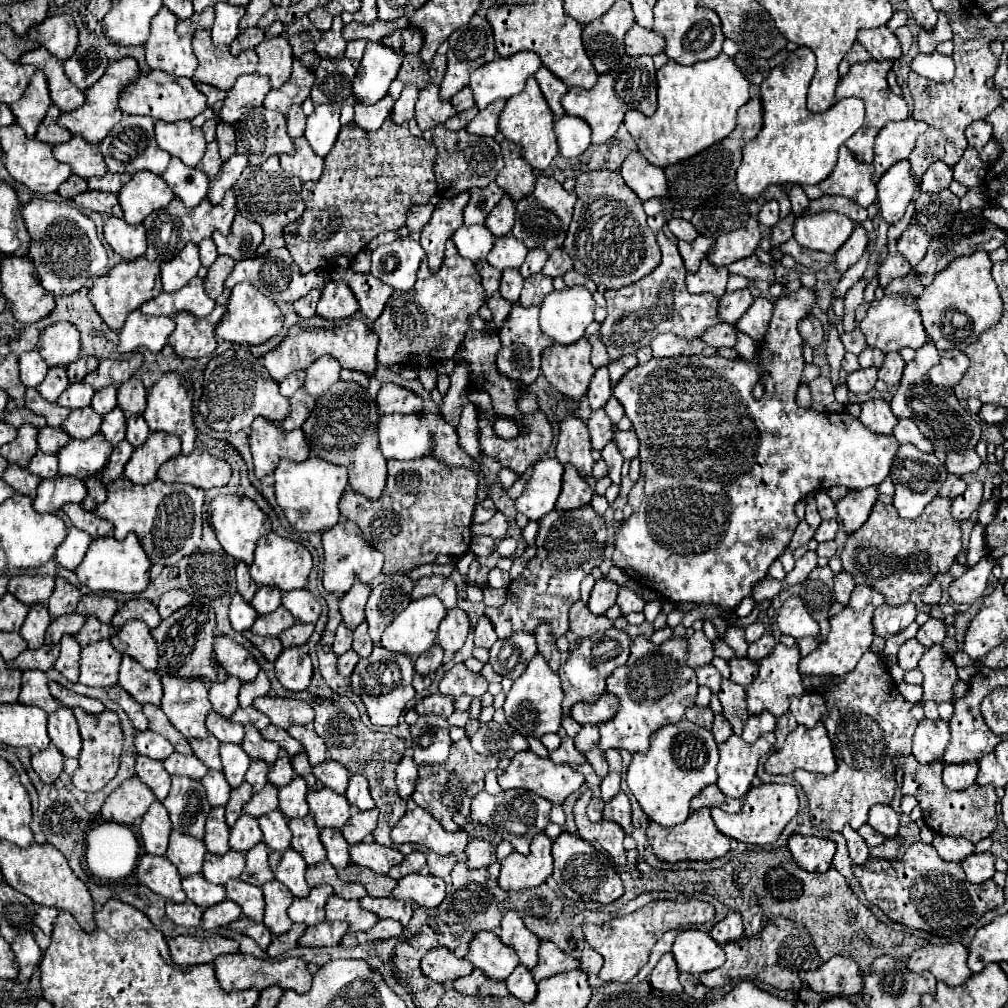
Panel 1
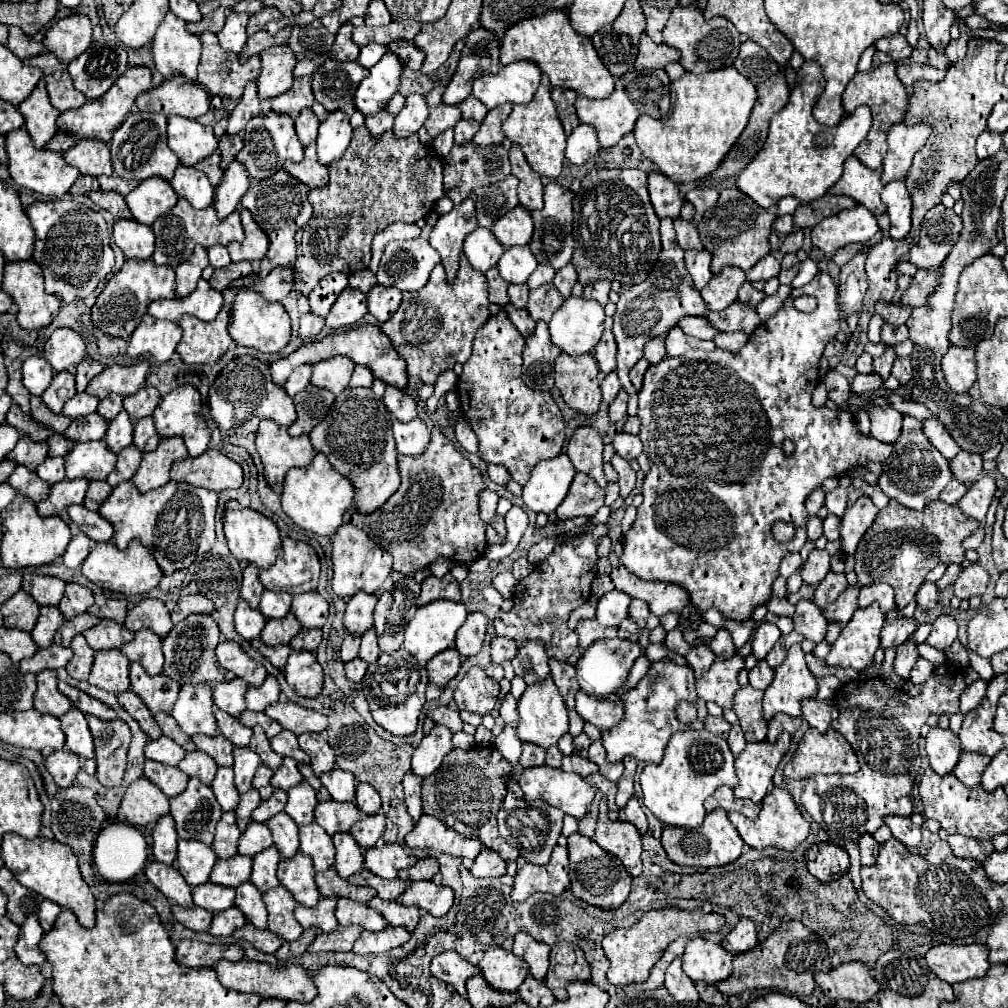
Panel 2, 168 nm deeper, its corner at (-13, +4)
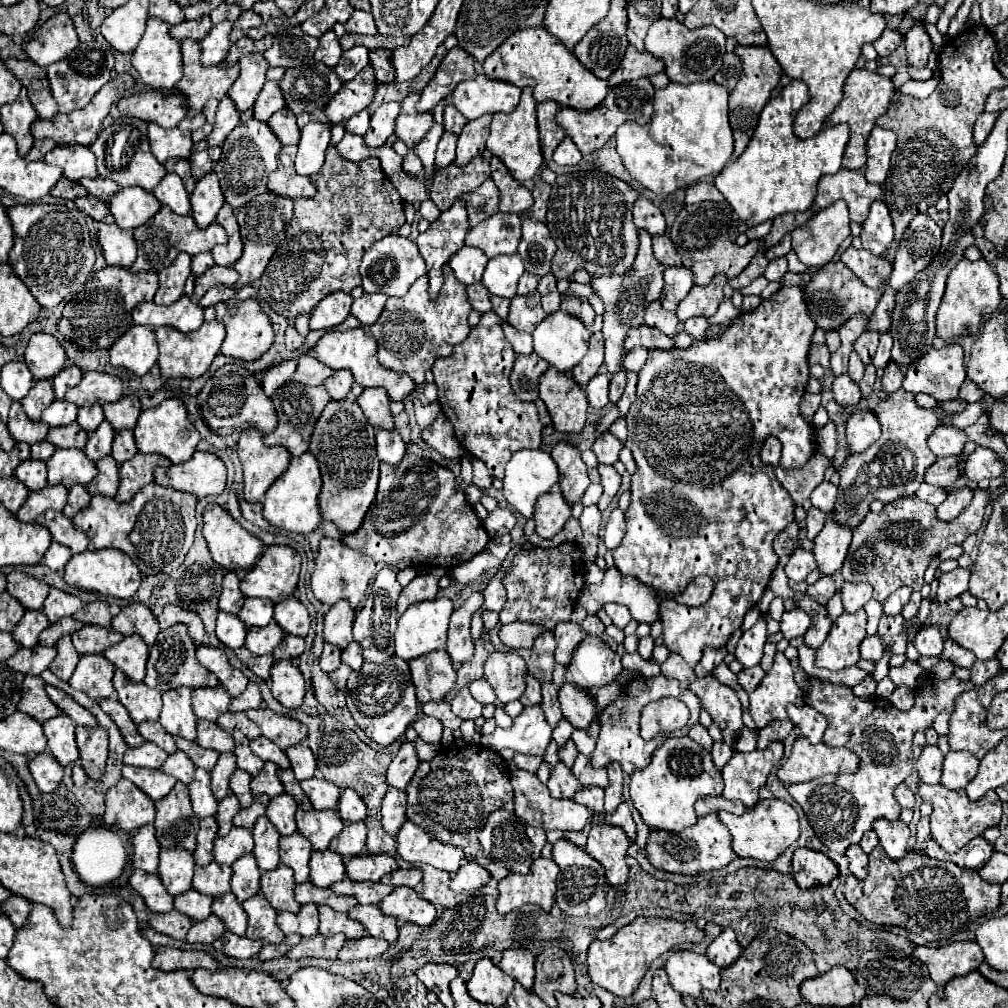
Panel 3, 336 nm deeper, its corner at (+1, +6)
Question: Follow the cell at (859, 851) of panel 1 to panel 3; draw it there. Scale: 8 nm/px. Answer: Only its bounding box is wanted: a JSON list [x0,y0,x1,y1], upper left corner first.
[845,845,867,879]

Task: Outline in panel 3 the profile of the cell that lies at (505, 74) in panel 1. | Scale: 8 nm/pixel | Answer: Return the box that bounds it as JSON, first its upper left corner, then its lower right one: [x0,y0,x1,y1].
[451,75,521,119]

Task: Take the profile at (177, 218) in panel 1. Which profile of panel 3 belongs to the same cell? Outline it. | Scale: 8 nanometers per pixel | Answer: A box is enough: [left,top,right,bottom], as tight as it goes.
[131,205,227,273]

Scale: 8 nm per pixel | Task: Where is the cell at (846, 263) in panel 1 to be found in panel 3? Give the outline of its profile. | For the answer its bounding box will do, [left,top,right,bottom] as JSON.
[803,261,883,331]

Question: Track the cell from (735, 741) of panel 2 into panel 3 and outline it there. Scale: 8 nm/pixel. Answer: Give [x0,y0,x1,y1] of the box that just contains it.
[711,741,733,769]

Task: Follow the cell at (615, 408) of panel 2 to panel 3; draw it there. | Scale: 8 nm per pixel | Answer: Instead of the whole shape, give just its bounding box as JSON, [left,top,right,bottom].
[609,369,627,403]

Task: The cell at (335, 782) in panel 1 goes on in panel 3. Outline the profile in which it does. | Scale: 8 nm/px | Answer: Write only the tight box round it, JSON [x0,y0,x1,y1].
[301,777,341,811]

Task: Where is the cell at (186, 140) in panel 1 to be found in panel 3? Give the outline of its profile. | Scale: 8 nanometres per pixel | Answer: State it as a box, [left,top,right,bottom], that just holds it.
[147,123,193,163]

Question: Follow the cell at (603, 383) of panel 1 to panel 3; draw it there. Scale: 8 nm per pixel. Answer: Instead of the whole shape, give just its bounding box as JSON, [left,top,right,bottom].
[587,373,609,409]

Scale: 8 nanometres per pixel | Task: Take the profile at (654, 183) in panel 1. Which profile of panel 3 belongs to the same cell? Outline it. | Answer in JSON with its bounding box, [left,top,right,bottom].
[633,197,665,237]

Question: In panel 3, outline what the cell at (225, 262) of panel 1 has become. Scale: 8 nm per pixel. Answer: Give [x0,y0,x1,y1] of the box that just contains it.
[195,265,239,299]

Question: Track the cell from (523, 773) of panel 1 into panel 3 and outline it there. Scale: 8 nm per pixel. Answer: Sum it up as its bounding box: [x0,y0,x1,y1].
[511,771,589,831]

